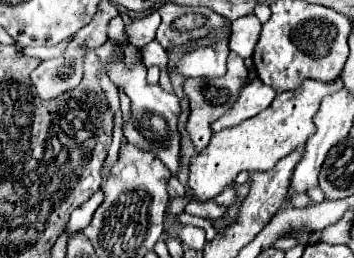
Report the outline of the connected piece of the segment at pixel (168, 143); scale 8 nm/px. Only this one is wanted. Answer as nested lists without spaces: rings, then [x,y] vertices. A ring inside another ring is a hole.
[[[116,43],[114,57],[108,63],[110,79],[126,91],[126,95],[132,99],[132,119],[124,127],[124,135],[132,145],[138,145],[142,151],[154,153],[168,169],[172,175],[178,175],[180,171],[180,133],[178,133],[178,117],[180,117],[180,99],[172,93],[166,93],[160,89],[160,85],[148,85],[146,83],[146,67],[144,63],[138,63],[132,69],[126,69],[124,65],[124,55],[122,55],[124,45]]]

